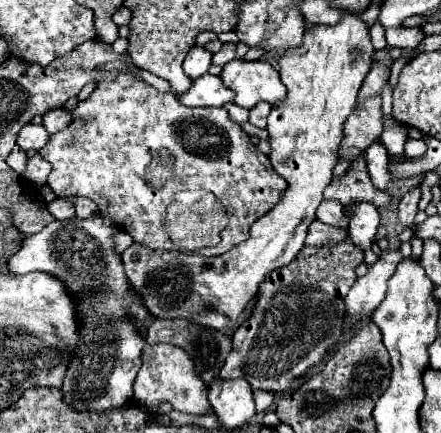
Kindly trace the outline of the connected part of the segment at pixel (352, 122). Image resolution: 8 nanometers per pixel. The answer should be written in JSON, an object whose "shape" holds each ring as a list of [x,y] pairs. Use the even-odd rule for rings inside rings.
{"shape":[[[374,63],[370,73],[366,75],[360,91],[358,91],[358,101],[354,111],[348,115],[346,123],[344,123],[344,137],[342,143],[338,147],[338,157],[340,159],[348,159],[354,161],[358,155],[364,153],[366,147],[370,147],[374,141],[380,141],[380,135],[384,131],[384,113],[382,113],[382,101],[380,101],[380,89],[382,85],[388,81],[388,67],[382,63]]]}

